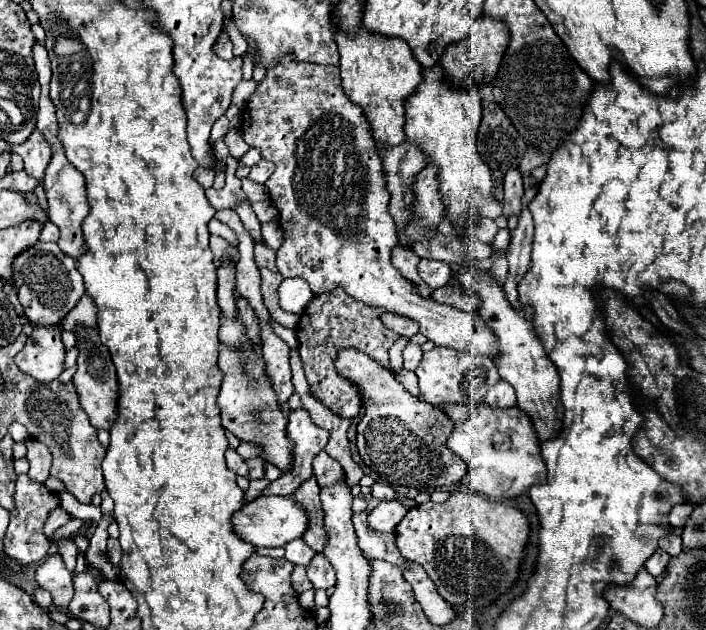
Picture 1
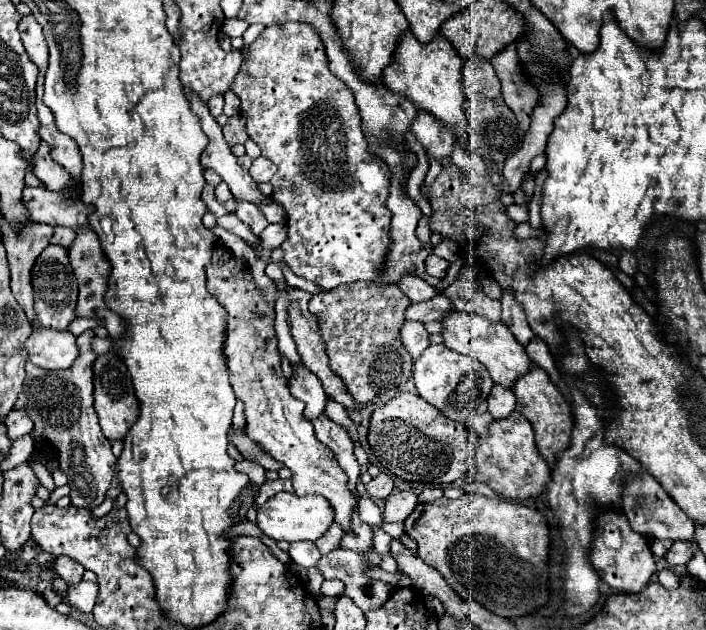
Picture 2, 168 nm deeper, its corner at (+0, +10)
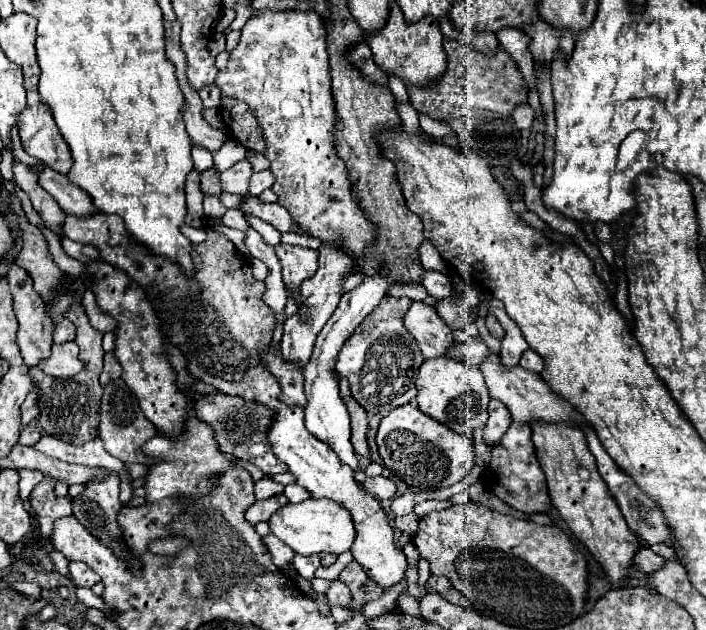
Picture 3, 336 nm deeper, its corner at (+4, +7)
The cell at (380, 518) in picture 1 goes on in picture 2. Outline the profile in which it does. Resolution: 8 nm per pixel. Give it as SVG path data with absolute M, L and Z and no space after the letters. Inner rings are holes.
M401 491L393 493L387 497L387 505L383 511L383 521L393 523L393 521L405 521L409 513L417 507L417 495L411 491Z

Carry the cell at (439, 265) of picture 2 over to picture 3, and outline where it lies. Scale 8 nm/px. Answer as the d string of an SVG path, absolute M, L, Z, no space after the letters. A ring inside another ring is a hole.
M425 270L425 274L423 274L423 286L437 300L447 298L451 294L451 290L453 290L449 276L445 276L443 272L437 272L437 270Z

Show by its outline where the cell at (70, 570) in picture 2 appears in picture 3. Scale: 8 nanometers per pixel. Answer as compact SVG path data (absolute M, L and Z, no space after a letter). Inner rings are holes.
M69 562L69 576L73 580L75 586L93 586L95 582L99 582L99 576L95 572L91 572L91 568L83 562Z

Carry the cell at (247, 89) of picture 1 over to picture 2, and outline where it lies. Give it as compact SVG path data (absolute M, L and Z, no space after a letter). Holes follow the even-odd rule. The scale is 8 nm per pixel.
M251 24L247 28L247 30L243 34L243 41L244 41L244 46L243 49L241 50L242 54L244 57L247 57L246 51L247 47L259 37L259 35L263 32L265 26L262 24Z

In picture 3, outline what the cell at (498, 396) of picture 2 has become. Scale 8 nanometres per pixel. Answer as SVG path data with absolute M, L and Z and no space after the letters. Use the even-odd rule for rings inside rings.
M491 400L489 402L489 420L485 426L485 440L489 446L497 444L497 440L501 440L501 436L505 434L505 430L511 424L511 412L505 404L501 404L501 400Z

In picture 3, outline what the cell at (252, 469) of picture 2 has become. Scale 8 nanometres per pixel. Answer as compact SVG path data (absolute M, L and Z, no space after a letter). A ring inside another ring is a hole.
M261 478L255 482L255 498L257 500L263 500L263 498L269 498L269 496L277 496L277 494L283 494L283 486L273 482L271 478Z

